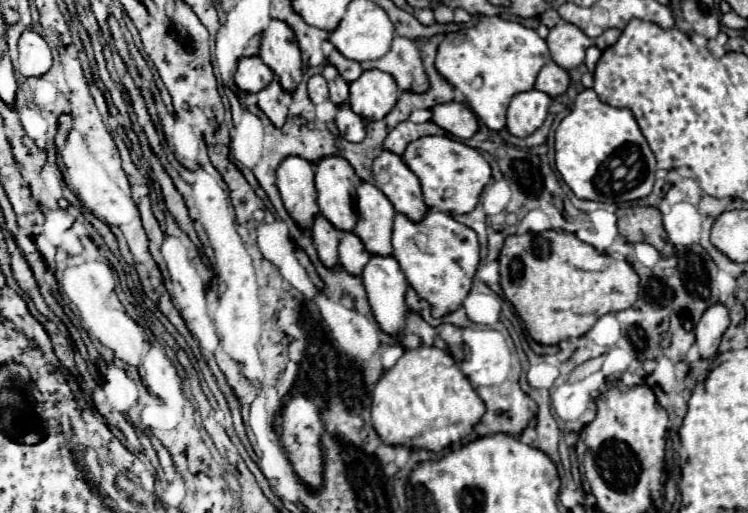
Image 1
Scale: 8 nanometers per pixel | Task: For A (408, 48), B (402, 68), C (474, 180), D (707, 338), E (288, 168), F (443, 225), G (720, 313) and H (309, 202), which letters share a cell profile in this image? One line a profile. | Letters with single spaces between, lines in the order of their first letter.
A B
C
D G
E H
F

